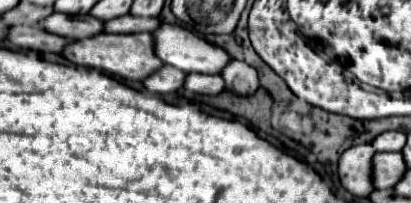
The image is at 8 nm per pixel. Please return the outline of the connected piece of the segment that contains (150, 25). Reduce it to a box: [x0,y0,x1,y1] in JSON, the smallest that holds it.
[106,16,162,34]

